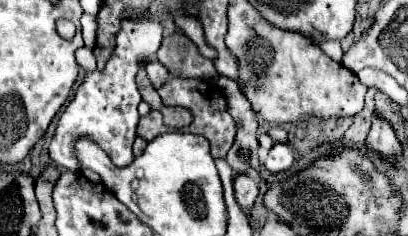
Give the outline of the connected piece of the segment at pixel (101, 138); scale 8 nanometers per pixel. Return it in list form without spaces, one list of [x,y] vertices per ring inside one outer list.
[[[125,20],[121,24],[121,30],[115,38],[117,46],[113,50],[113,56],[107,60],[103,70],[95,68],[93,72],[85,72],[85,78],[75,92],[75,98],[67,104],[65,112],[57,122],[55,136],[49,144],[49,156],[57,168],[61,166],[71,172],[77,170],[75,142],[81,136],[87,136],[97,142],[107,152],[111,162],[115,162],[115,166],[127,166],[133,160],[131,146],[139,122],[137,106],[141,102],[139,90],[135,86],[135,76],[141,64],[145,66],[147,62],[151,62],[151,58],[159,50],[161,32],[163,26],[153,20]]]

